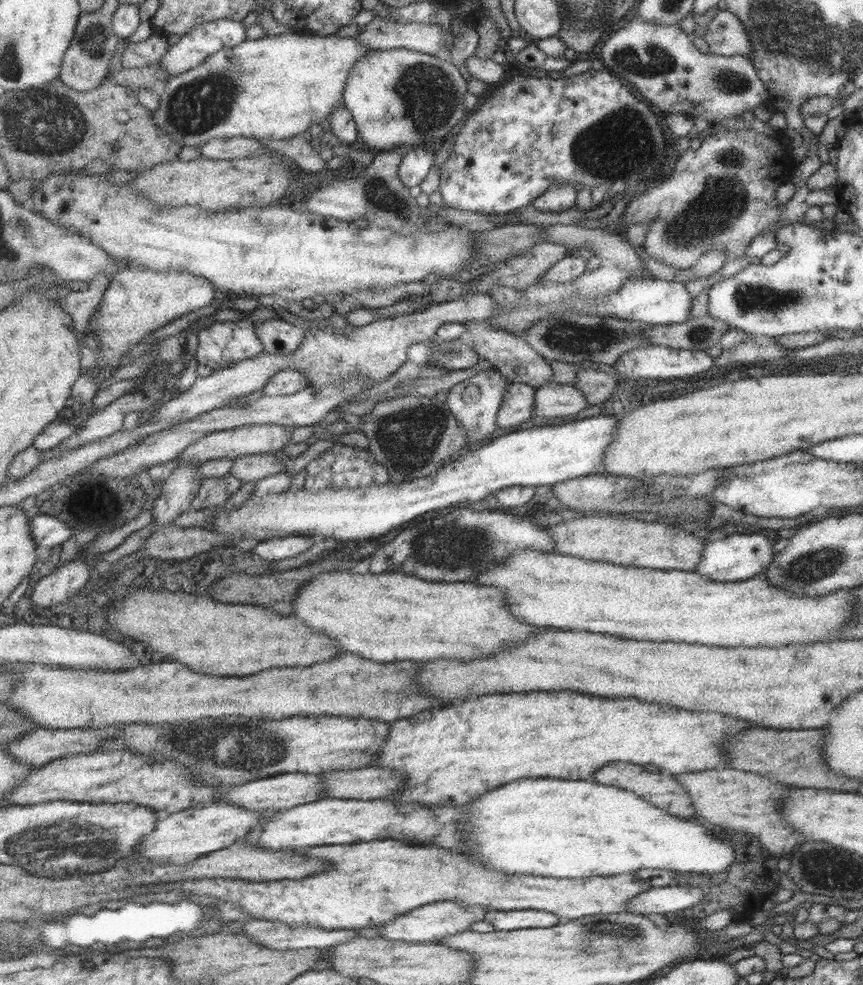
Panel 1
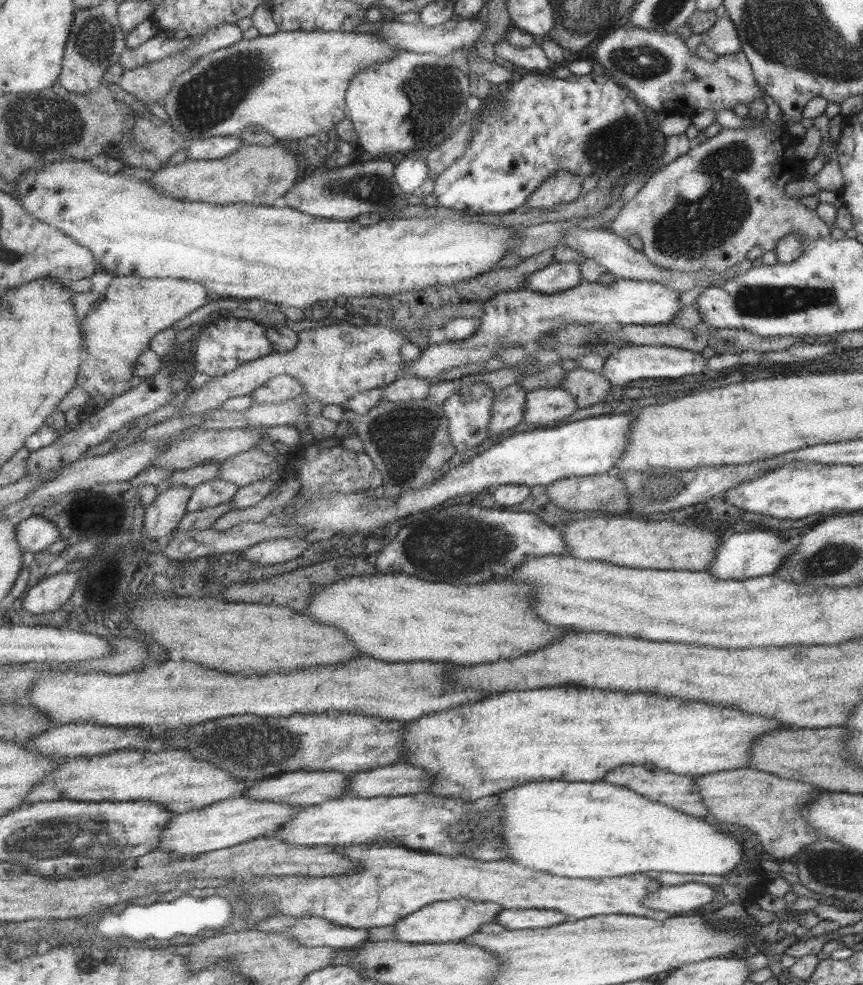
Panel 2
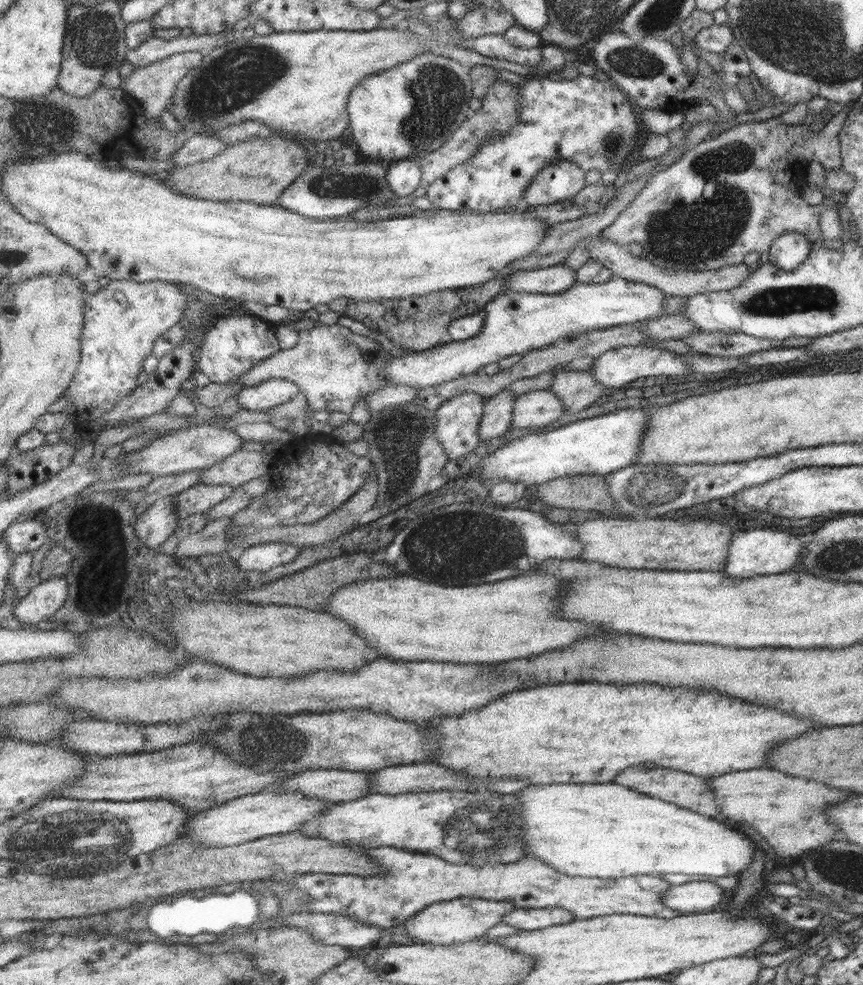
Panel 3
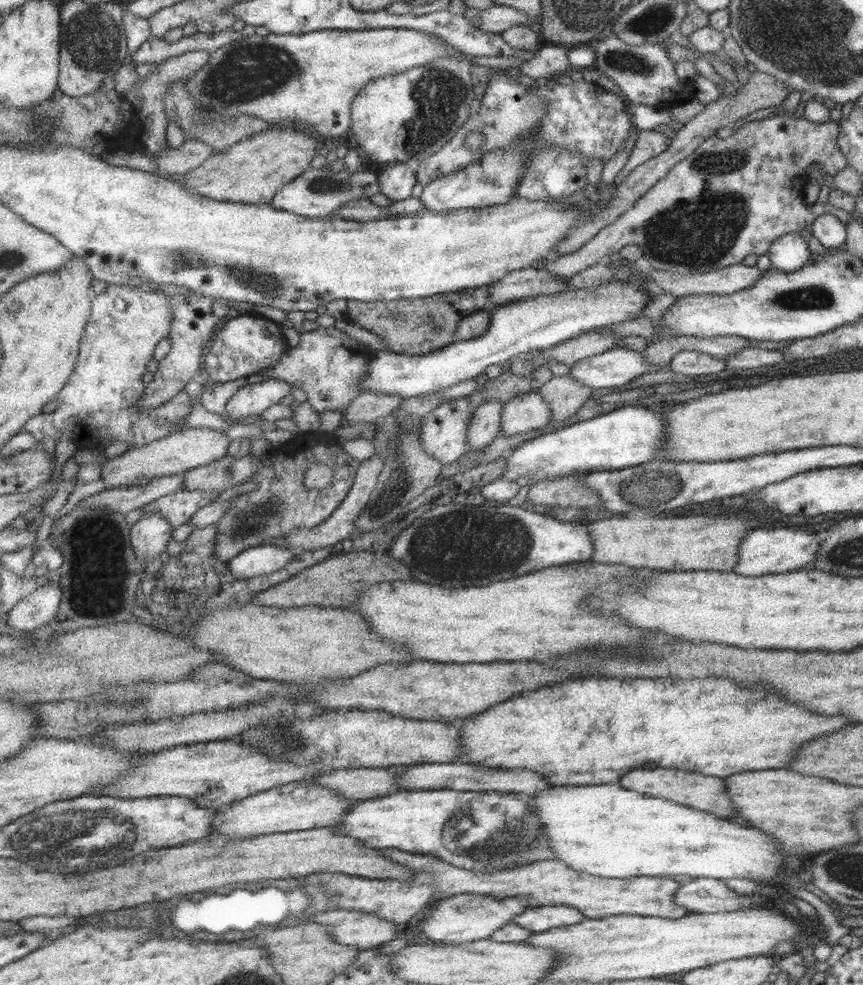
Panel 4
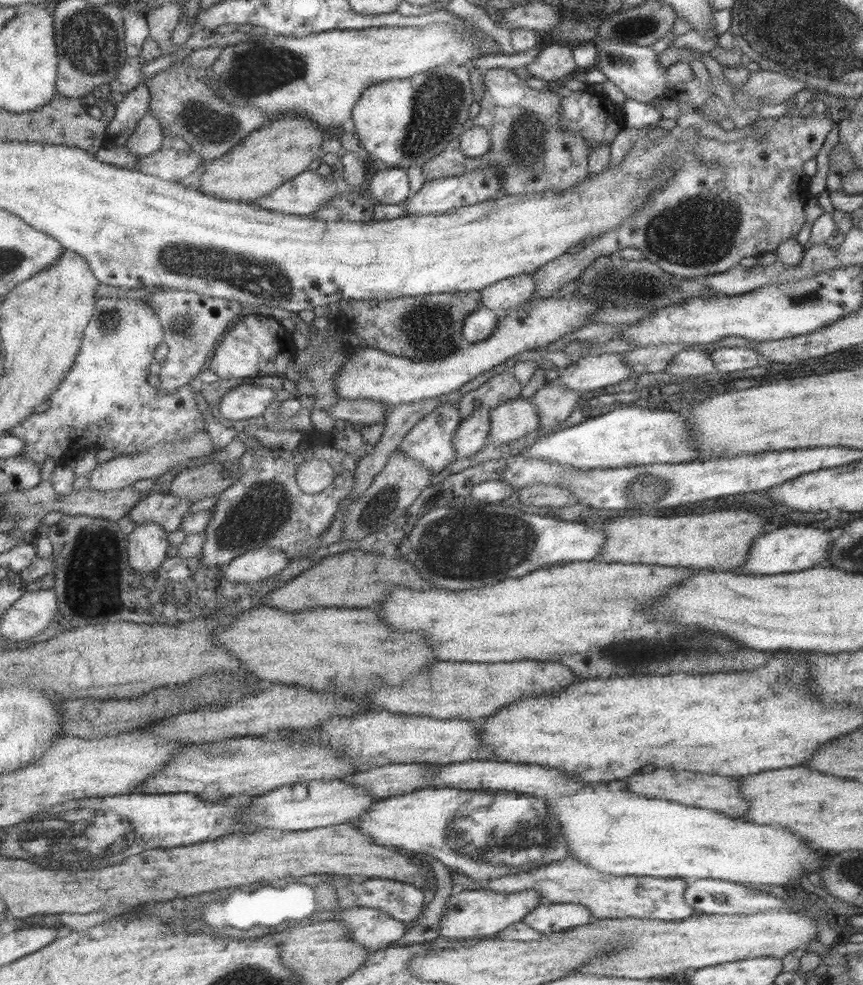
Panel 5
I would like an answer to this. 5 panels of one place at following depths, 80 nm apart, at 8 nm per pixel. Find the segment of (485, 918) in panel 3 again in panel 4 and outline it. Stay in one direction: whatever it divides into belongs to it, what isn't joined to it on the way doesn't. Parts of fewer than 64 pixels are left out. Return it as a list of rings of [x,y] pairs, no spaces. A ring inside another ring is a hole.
[[[461,893],[443,897],[436,903],[427,919],[419,921],[417,928],[423,938],[442,945],[457,945],[475,940],[489,939],[495,930],[503,927],[517,914],[526,909],[526,900],[521,897],[492,897]]]

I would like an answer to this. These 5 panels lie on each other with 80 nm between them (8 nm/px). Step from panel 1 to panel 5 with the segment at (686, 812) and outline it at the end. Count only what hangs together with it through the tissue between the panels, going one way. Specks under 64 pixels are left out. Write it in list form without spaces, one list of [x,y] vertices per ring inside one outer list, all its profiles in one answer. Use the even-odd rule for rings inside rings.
[[[657,768],[651,773],[641,773],[639,770],[624,779],[629,792],[644,796],[684,804],[688,807],[709,808],[733,818],[745,818],[749,804],[739,794],[739,782],[729,776],[713,774],[706,775],[700,772],[675,771],[667,768]]]

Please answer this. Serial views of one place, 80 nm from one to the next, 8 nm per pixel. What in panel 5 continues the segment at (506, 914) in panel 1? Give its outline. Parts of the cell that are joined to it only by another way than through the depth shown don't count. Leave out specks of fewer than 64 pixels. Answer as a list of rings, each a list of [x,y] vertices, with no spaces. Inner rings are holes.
[[[543,899],[523,917],[523,923],[543,936],[565,933],[571,928],[583,927],[591,921],[591,911],[577,903],[557,904]]]

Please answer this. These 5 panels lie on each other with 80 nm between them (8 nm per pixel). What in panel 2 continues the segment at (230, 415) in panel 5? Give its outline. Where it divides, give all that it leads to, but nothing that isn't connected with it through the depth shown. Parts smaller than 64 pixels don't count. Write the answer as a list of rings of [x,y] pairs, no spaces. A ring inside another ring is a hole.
[[[285,374],[268,380],[263,387],[256,388],[250,396],[252,402],[256,404],[279,404],[285,400],[293,400],[304,392],[304,385],[296,380],[296,377]]]

